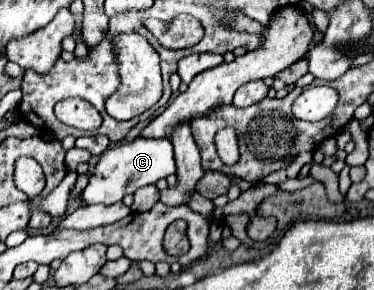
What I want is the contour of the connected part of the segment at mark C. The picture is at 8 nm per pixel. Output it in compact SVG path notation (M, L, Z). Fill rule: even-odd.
M132 138L116 148L108 148L96 168L94 174L88 180L88 186L82 192L82 200L86 204L114 204L120 202L126 194L134 194L138 188L156 184L160 178L168 178L170 174L176 174L176 164L174 164L174 152L172 152L172 142L170 138Z

